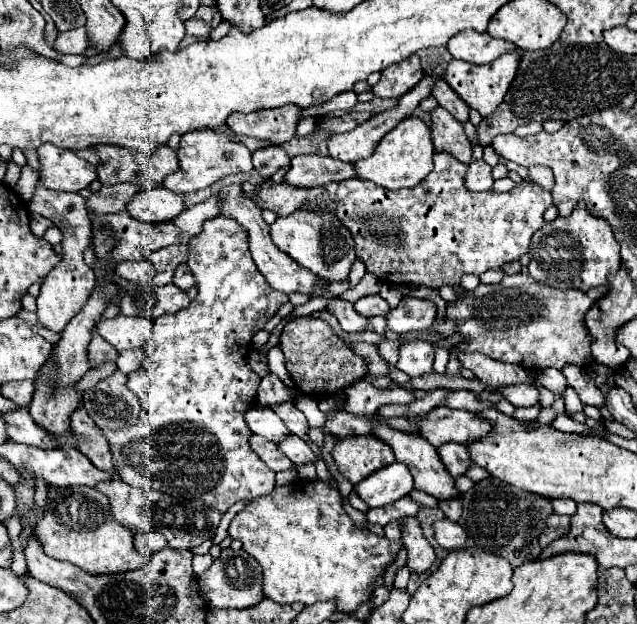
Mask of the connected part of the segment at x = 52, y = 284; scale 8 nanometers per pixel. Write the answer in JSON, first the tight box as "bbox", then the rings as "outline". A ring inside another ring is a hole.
{"bbox":[28,183,96,333],"outline":[[[36,183],[36,191],[32,201],[28,203],[32,213],[48,217],[60,231],[62,231],[62,261],[46,275],[40,287],[38,303],[38,323],[48,327],[54,333],[60,333],[66,323],[82,309],[86,303],[90,289],[96,285],[94,271],[84,263],[84,251],[90,247],[90,219],[86,211],[86,199],[80,193],[62,193],[46,189],[42,183]]]}

